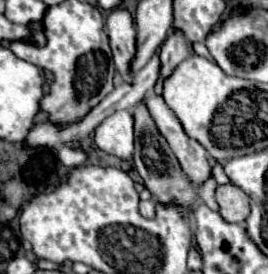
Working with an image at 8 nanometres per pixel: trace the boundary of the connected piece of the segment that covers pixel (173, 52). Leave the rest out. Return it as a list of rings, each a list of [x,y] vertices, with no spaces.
[[[174,29],[160,47],[160,75],[154,85],[156,95],[162,95],[164,79],[168,79],[172,71],[178,67],[178,63],[184,61],[188,55],[190,55],[190,43],[186,43],[186,37],[182,37],[182,33]]]

